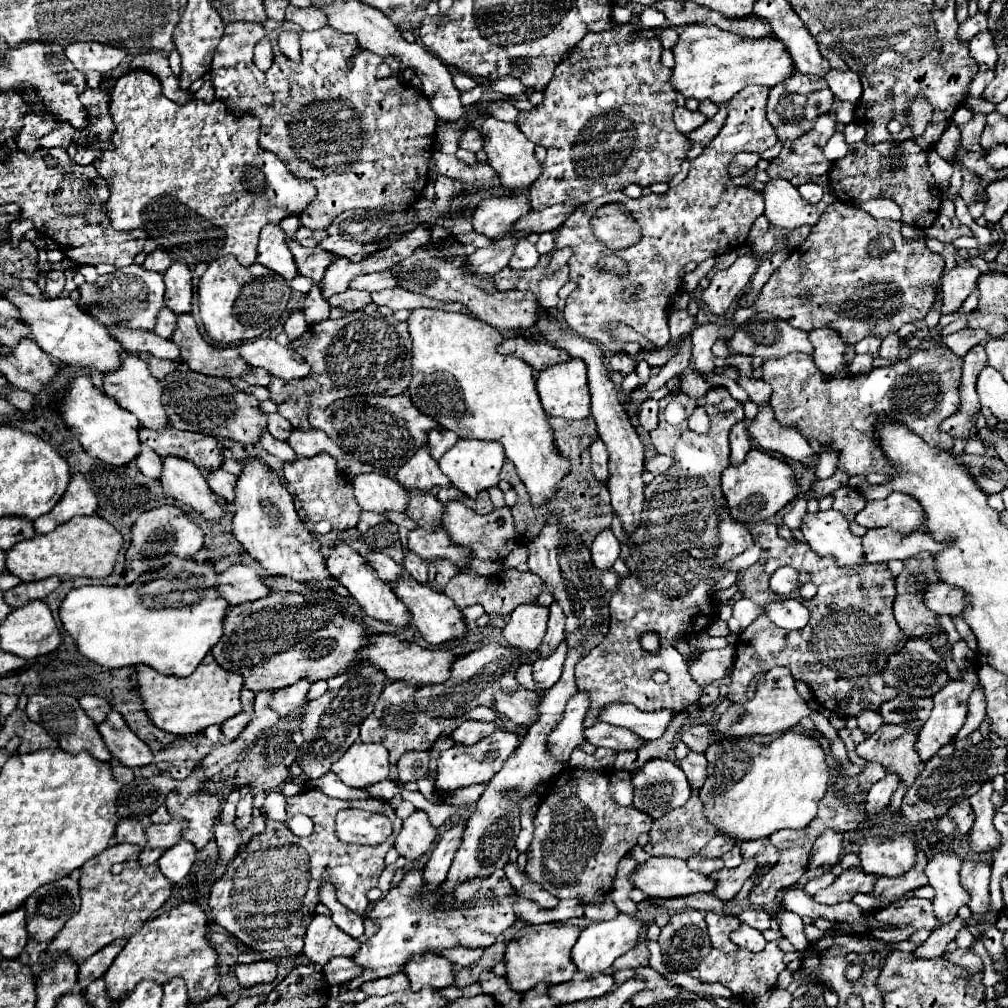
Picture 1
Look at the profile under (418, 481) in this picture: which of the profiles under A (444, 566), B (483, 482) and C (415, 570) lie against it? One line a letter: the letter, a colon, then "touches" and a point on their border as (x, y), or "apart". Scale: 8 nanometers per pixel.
A: apart
B: touches (443, 472)
C: apart

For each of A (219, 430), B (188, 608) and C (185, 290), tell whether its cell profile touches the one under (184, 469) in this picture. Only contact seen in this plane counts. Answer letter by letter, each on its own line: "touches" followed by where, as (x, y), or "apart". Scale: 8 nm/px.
A: apart
B: apart
C: apart

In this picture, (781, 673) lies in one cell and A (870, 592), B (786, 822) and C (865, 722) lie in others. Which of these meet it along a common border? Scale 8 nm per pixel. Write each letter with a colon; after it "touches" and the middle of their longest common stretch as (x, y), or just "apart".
A: touches (783, 666)
B: touches (737, 737)
C: apart

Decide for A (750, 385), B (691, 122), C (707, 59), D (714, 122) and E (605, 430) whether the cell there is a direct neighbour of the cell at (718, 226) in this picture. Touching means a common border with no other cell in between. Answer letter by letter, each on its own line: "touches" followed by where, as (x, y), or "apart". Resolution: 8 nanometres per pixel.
A: apart
B: apart
C: touches (744, 88)
D: touches (721, 127)
E: touches (587, 338)

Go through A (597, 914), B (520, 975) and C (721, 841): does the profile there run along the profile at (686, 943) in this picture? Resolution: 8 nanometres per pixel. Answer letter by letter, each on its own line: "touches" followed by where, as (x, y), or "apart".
A: apart
B: apart
C: apart

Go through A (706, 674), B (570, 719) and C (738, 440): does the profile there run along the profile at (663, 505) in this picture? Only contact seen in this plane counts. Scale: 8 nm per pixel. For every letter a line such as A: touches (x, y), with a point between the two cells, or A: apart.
A: touches (691, 676)
B: touches (589, 704)
C: touches (728, 440)

